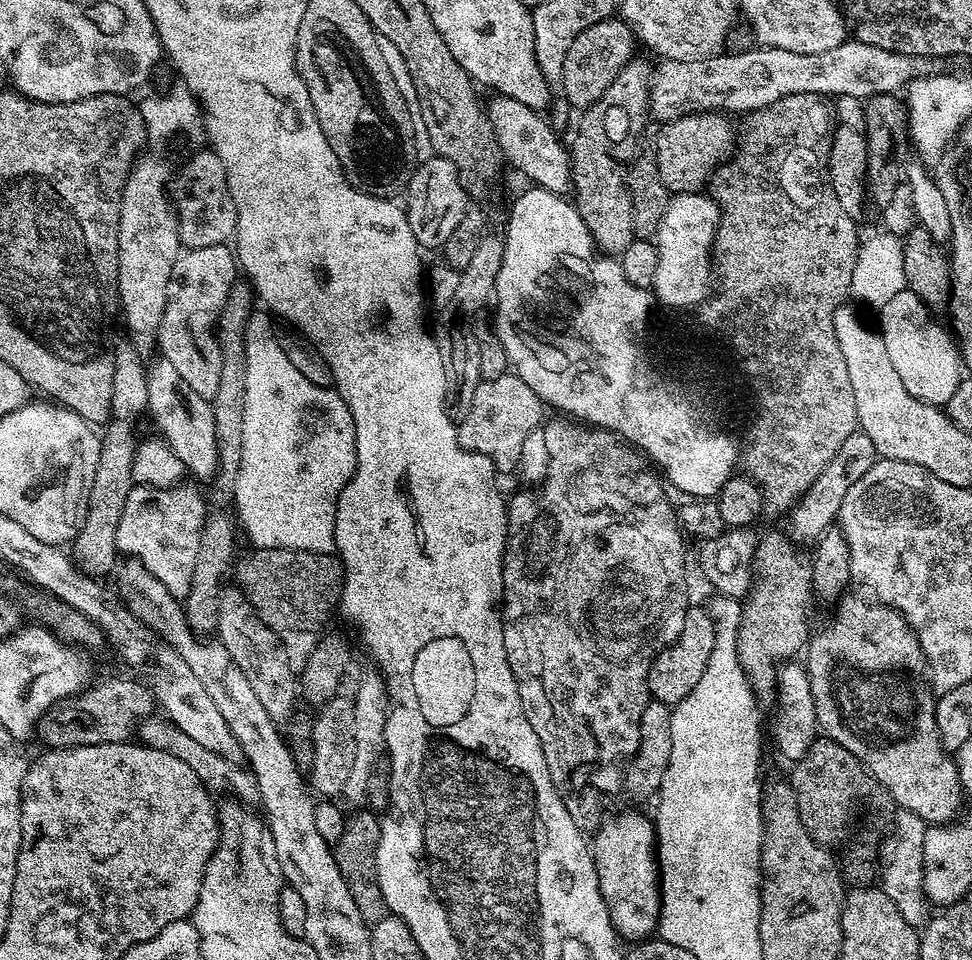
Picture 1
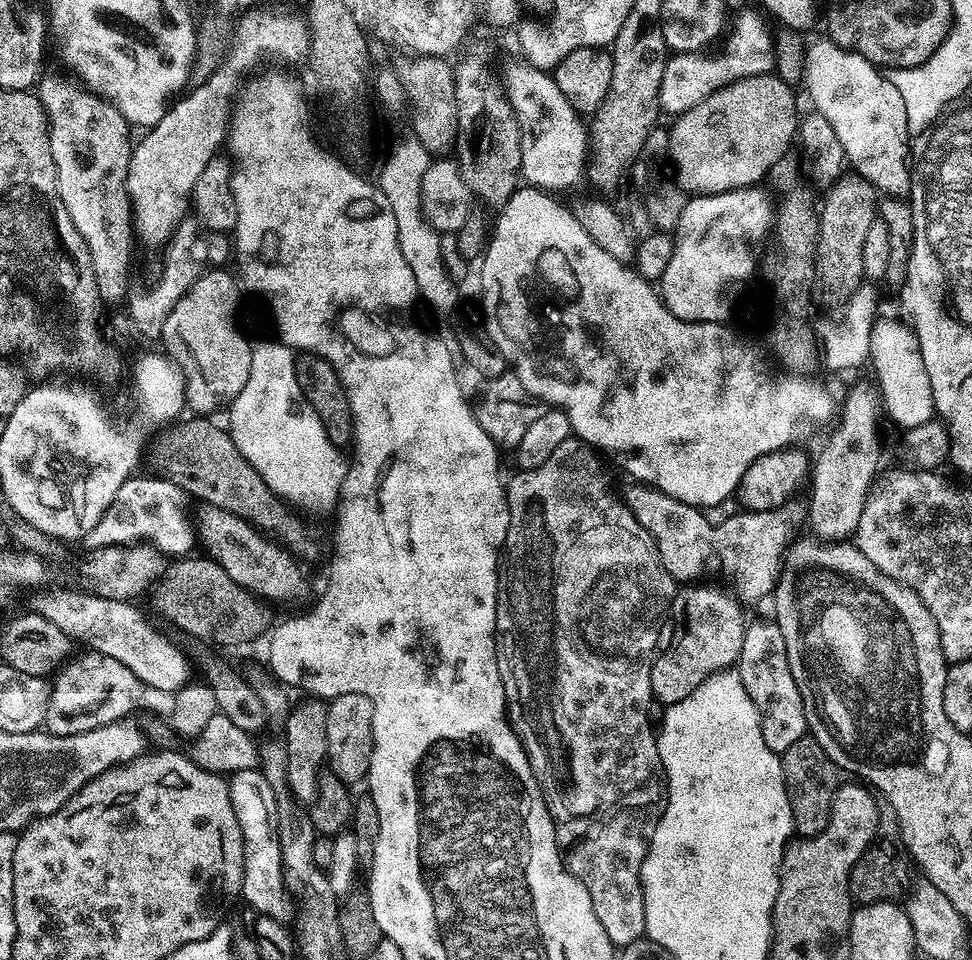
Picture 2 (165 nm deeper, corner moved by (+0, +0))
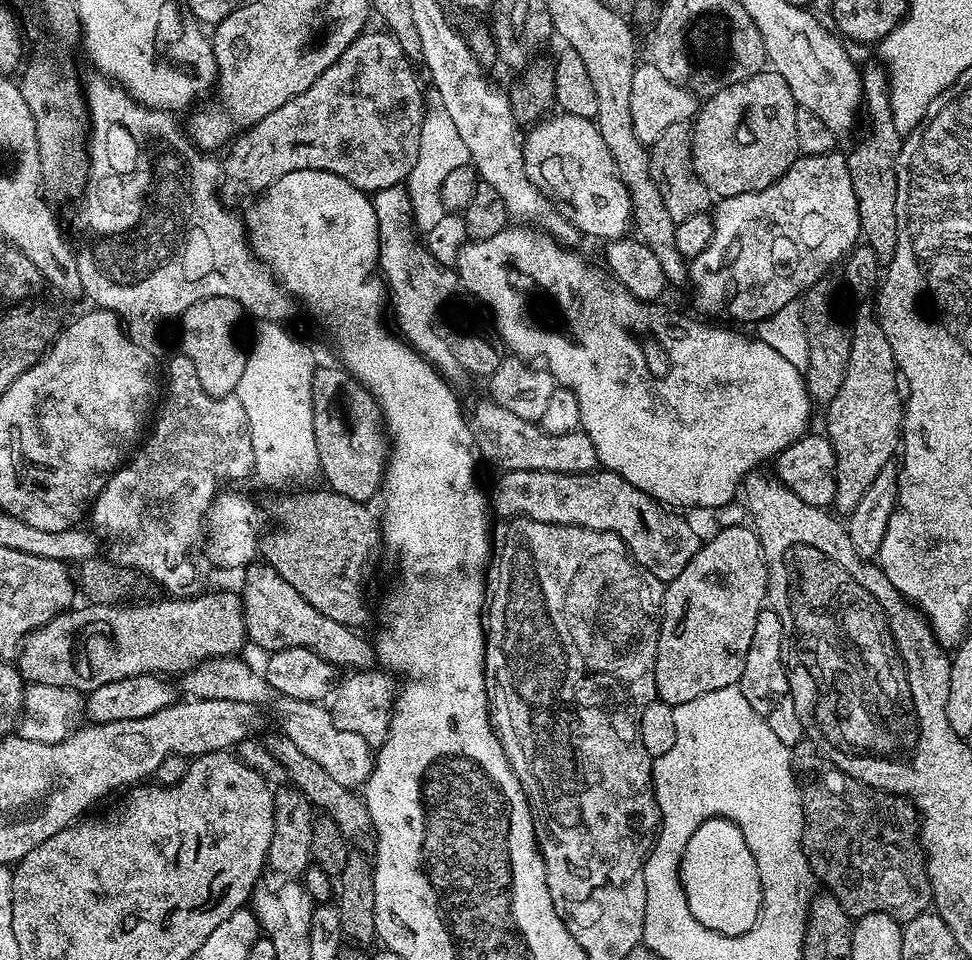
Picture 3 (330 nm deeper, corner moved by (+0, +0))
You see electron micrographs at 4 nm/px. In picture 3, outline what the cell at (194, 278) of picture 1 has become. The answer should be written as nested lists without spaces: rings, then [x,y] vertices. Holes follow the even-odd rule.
[[[230,295],[202,298],[194,302],[194,306],[190,306],[184,311],[183,316],[179,317],[179,351],[186,358],[190,358],[190,362],[194,364],[194,374],[198,374],[198,382],[202,390],[206,390],[206,394],[211,396],[231,396],[235,393],[238,382],[242,382],[242,370],[246,370],[246,352],[243,347],[240,349],[240,344],[236,341],[236,323],[239,322],[240,316],[242,317],[240,303],[237,302],[235,295]]]

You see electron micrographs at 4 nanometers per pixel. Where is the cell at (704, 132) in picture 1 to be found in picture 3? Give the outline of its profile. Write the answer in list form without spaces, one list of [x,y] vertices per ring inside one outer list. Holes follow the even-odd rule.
[[[765,70],[765,71],[762,71],[762,72],[760,72],[760,73],[759,73],[759,74],[758,74],[758,75],[756,75],[756,76],[751,76],[751,77],[750,77],[750,78],[746,78],[746,79],[745,79],[745,80],[743,80],[743,81],[742,81],[742,82],[738,82],[738,83],[737,83],[737,84],[735,84],[735,85],[734,85],[734,86],[726,86],[726,90],[718,90],[718,94],[714,94],[714,95],[713,95],[713,96],[710,96],[710,97],[707,97],[707,99],[705,99],[705,100],[704,100],[704,101],[703,101],[703,103],[701,103],[701,104],[700,104],[700,105],[699,105],[699,108],[698,108],[698,111],[697,111],[697,113],[696,113],[696,115],[695,115],[695,117],[694,117],[694,119],[693,119],[693,120],[692,120],[692,121],[691,121],[691,125],[692,125],[692,165],[693,165],[693,166],[694,166],[694,170],[695,170],[695,171],[696,171],[696,176],[697,176],[697,178],[699,178],[699,179],[700,179],[700,180],[701,180],[701,181],[702,181],[702,182],[703,182],[703,184],[705,184],[705,186],[706,186],[706,187],[708,187],[708,190],[709,190],[709,193],[711,193],[711,195],[712,195],[712,196],[713,196],[713,197],[716,197],[716,198],[723,198],[723,197],[726,197],[726,196],[733,196],[733,195],[734,195],[734,194],[746,194],[746,193],[747,193],[747,192],[757,192],[757,191],[758,191],[758,190],[762,190],[762,189],[763,189],[763,188],[765,188],[765,187],[766,187],[766,186],[770,186],[770,185],[771,185],[771,184],[772,184],[772,183],[774,183],[774,182],[775,182],[775,180],[777,180],[777,179],[778,179],[778,178],[782,178],[782,174],[786,174],[786,170],[787,170],[787,169],[788,169],[788,167],[790,167],[790,165],[792,165],[792,163],[794,163],[794,162],[795,162],[795,160],[796,160],[796,157],[797,157],[797,155],[798,155],[798,133],[796,133],[796,131],[795,131],[795,130],[794,130],[794,114],[795,114],[795,113],[796,113],[796,110],[797,110],[797,104],[796,104],[796,102],[795,102],[795,100],[794,100],[794,96],[793,96],[793,94],[790,94],[790,88],[789,88],[789,87],[788,87],[788,85],[787,85],[787,84],[786,84],[786,82],[785,82],[785,81],[784,81],[784,78],[782,78],[782,77],[780,77],[780,76],[779,76],[779,74],[778,74],[778,73],[776,73],[776,72],[774,72],[774,71],[773,71],[773,70]],[[740,104],[768,104],[768,105],[766,105],[766,106],[765,106],[765,108],[756,108],[756,109],[754,109],[754,110],[753,110],[753,112],[751,112],[751,111],[750,111],[750,110],[744,110],[744,111],[741,111],[741,108],[742,108],[742,106],[740,106]],[[740,111],[741,111],[741,112],[740,112]],[[739,112],[740,112],[740,113],[741,113],[741,115],[742,115],[742,117],[743,117],[743,128],[742,128],[742,129],[739,129],[739,127],[737,127],[737,126],[735,126],[735,120],[736,120],[736,116],[737,116],[737,113],[739,113]],[[733,133],[735,133],[735,134],[737,134],[737,136],[734,136],[734,135],[733,135]]]

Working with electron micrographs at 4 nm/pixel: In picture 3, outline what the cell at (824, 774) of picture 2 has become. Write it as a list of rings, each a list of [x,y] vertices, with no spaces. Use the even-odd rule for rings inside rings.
[[[807,738],[801,740],[798,744],[791,745],[791,750],[792,772],[796,775],[796,785],[800,787],[800,801],[804,811],[804,843],[802,847],[813,877],[817,881],[821,880],[828,887],[825,889],[840,903],[842,910],[846,910],[846,914],[853,918],[881,912],[882,914],[890,914],[895,920],[907,922],[913,920],[918,914],[929,911],[932,904],[932,887],[930,886],[930,878],[927,871],[922,870],[924,854],[918,839],[918,813],[916,807],[910,801],[904,799],[903,796],[891,796],[888,792],[873,791],[867,784],[862,783],[860,780],[855,780],[850,774],[846,774],[841,768],[834,766],[834,762],[826,759],[819,748]]]

